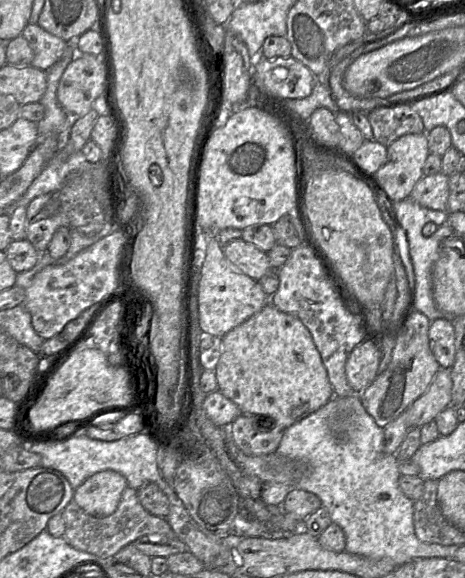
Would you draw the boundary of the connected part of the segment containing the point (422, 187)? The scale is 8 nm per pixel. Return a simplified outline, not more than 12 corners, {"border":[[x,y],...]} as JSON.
{"border":[[423,176],[410,198],[447,211],[449,176]]}

